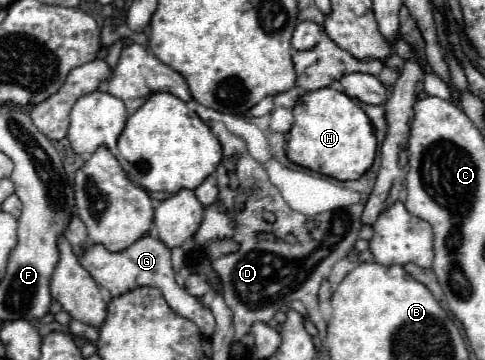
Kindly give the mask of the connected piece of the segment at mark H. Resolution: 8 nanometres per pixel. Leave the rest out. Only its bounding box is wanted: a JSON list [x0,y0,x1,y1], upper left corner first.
[286,88,376,180]

